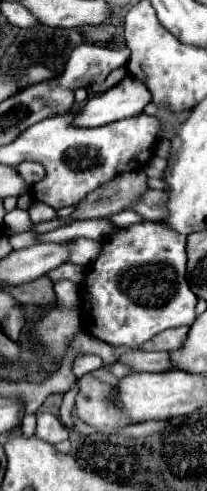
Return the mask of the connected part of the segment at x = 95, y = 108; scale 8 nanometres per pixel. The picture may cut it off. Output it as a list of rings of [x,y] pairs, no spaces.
[[[126,75],[116,89],[92,95],[78,111],[74,111],[74,125],[92,129],[102,127],[126,117],[140,115],[142,109],[150,103],[148,91],[140,81],[134,81],[132,75]]]

